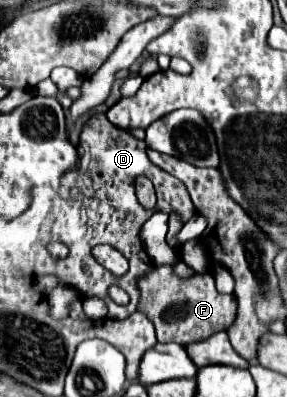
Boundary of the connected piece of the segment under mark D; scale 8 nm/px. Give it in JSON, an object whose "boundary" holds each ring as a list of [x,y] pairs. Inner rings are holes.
{"boundary":[[[105,114],[91,116],[91,120],[81,132],[77,152],[79,152],[77,170],[71,170],[69,174],[65,174],[65,178],[61,178],[61,188],[53,202],[55,220],[51,226],[51,238],[55,242],[63,242],[69,248],[69,256],[57,260],[45,250],[45,254],[39,254],[37,258],[35,274],[55,274],[67,286],[73,286],[75,290],[79,288],[81,296],[103,298],[109,306],[109,316],[123,320],[129,318],[133,312],[137,312],[141,302],[141,292],[137,282],[149,270],[153,270],[153,262],[143,250],[139,230],[153,212],[165,210],[165,206],[177,206],[177,190],[187,190],[187,188],[175,176],[167,174],[165,170],[157,170],[157,166],[147,158],[147,144],[135,138],[131,132],[113,126]],[[141,174],[147,176],[155,186],[157,206],[153,210],[145,210],[137,202],[135,178]],[[97,244],[109,244],[117,248],[129,260],[127,274],[115,276],[107,268],[103,268],[91,254],[93,246]],[[113,284],[117,284],[129,294],[131,300],[127,306],[119,306],[111,300],[109,288]]]}

